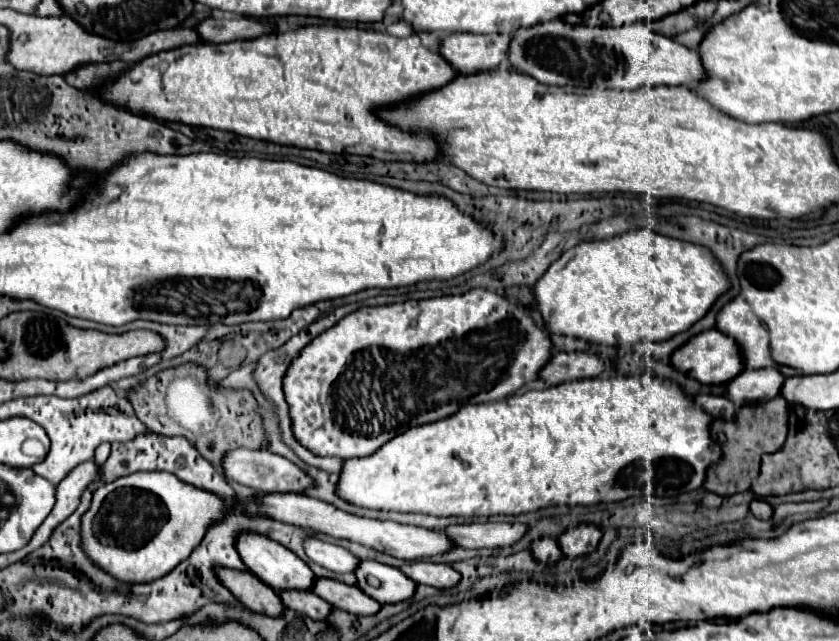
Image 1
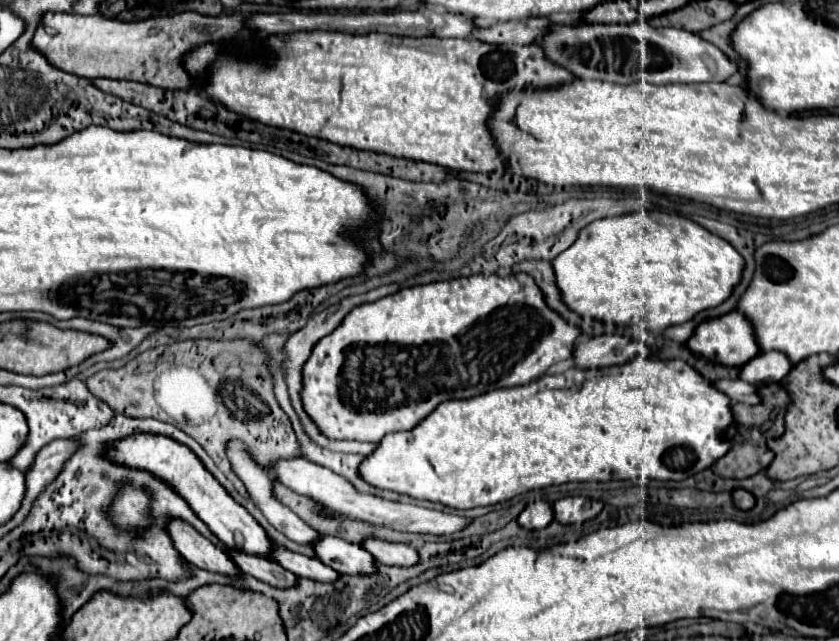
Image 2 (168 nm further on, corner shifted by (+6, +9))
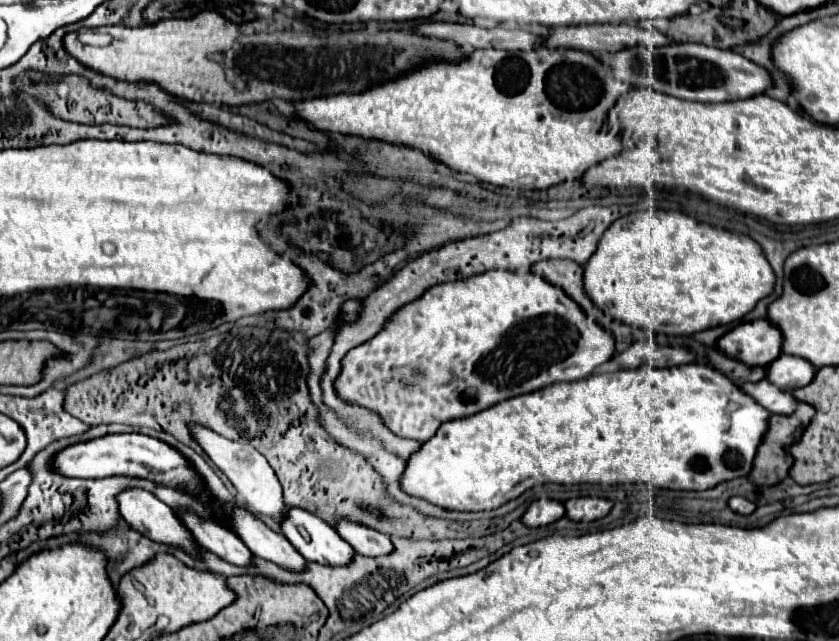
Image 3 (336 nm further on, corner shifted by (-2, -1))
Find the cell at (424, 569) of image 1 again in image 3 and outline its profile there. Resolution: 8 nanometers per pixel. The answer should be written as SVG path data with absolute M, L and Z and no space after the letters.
M341 521L337 525L337 533L359 553L367 557L379 557L379 555L391 555L395 551L389 537L365 529L363 525L349 525L349 521Z

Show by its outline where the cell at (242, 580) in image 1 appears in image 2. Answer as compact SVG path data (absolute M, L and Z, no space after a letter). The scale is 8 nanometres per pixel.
M171 519L167 523L167 533L183 559L193 563L195 567L225 575L239 573L239 567L229 559L229 555L221 547L213 545L209 539L201 537L199 531L195 531L189 523L181 519Z

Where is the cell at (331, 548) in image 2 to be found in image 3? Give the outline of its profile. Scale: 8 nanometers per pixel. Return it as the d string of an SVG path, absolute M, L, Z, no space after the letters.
M289 509L289 517L281 523L283 535L307 559L321 565L349 565L355 557L351 545L311 513Z

